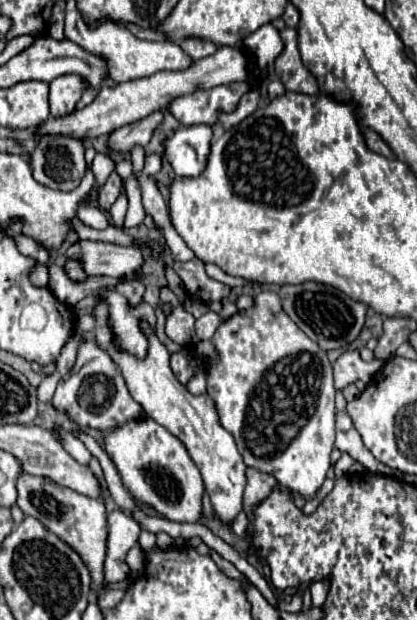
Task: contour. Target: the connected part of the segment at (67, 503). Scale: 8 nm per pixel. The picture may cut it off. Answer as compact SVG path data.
M21 472L17 478L17 506L27 514L37 518L45 528L65 540L75 552L81 554L85 564L91 570L93 588L101 590L103 580L103 560L105 560L105 540L107 540L107 512L101 500L83 496L71 488L59 486L47 478L35 478L27 472Z

